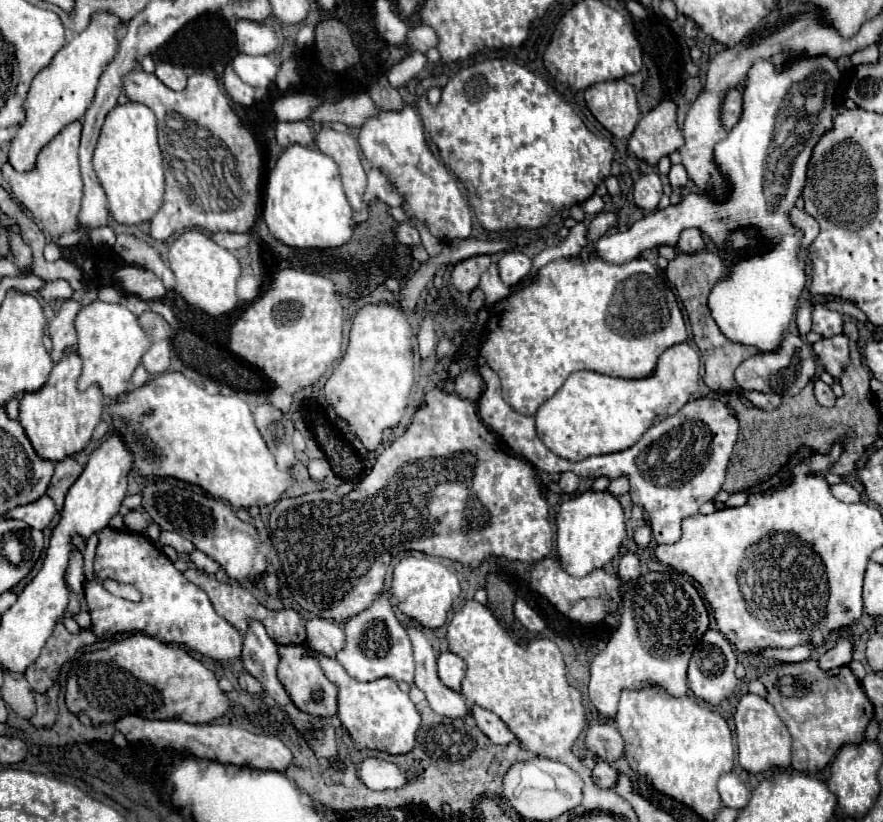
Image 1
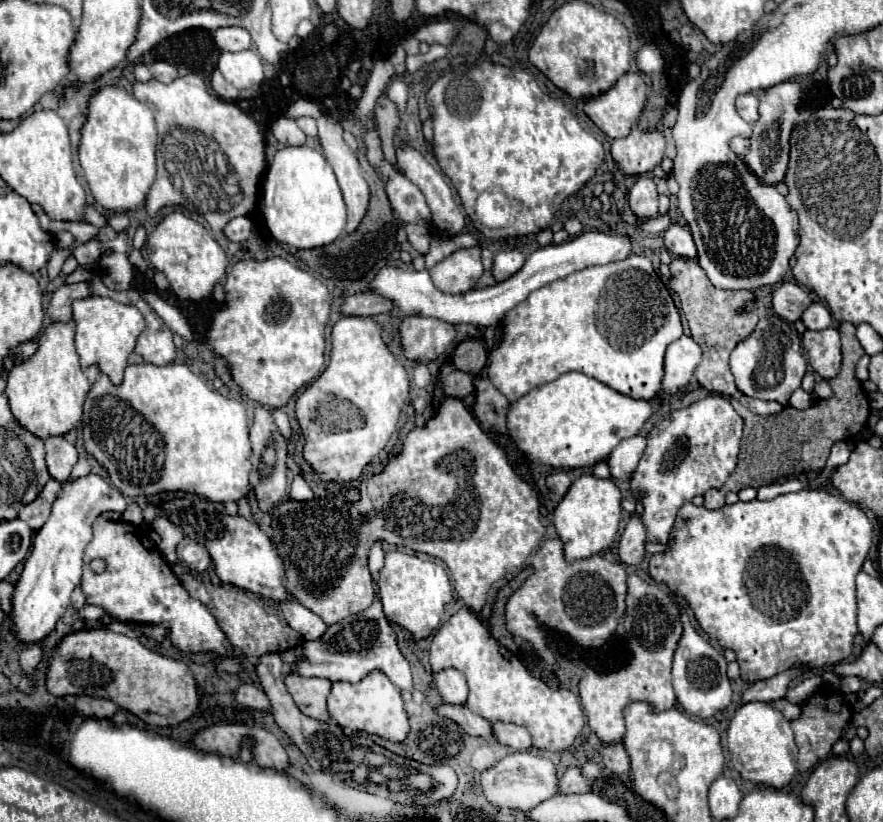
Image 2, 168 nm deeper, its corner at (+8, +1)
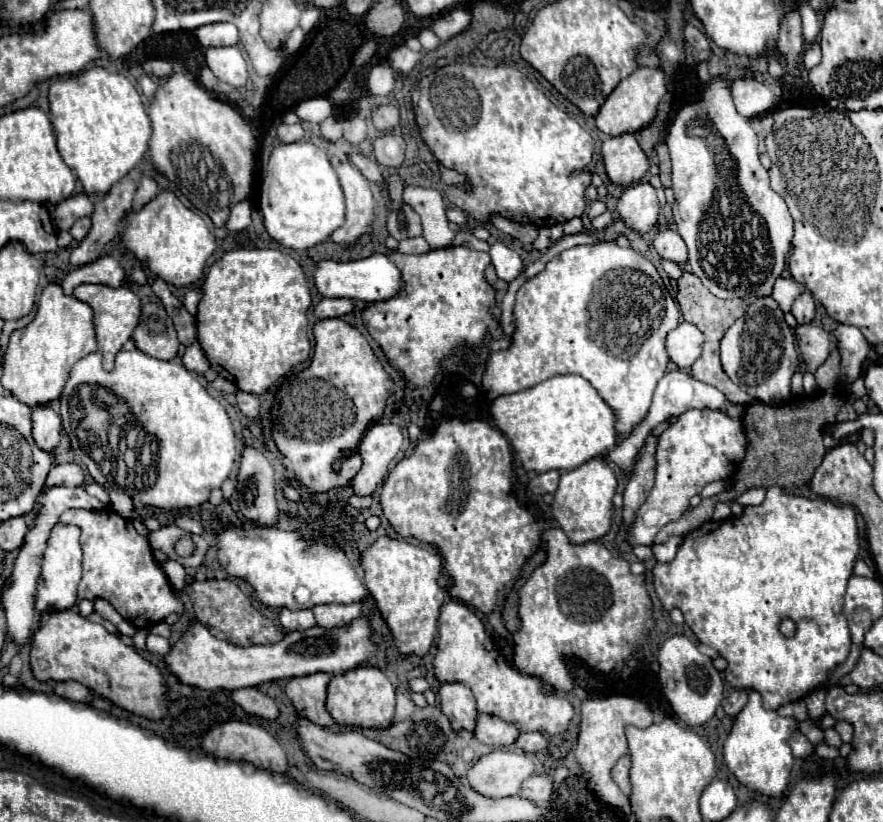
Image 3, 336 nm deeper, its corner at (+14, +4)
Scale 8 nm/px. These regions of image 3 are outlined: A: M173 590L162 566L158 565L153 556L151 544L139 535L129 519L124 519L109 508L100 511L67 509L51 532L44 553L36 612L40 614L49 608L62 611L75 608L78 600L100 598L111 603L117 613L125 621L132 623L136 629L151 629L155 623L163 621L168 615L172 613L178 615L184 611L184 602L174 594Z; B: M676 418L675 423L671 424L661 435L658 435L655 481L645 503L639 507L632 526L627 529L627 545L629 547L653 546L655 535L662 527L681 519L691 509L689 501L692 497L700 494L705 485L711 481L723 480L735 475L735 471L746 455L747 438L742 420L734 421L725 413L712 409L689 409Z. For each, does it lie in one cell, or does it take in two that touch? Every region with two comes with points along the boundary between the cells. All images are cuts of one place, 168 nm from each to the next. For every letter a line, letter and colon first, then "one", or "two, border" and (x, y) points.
A: two, border (59, 522), (74, 525), (80, 530), (81, 575), (76, 593), (78, 599)
B: one

